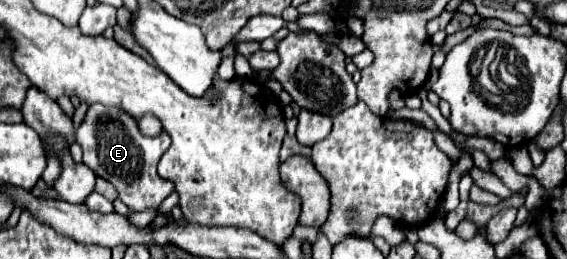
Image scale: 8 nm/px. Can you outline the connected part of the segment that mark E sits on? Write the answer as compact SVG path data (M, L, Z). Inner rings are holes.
M98 103L90 105L82 125L76 131L76 143L80 143L84 151L84 165L90 167L98 177L110 181L130 211L144 211L150 207L156 209L174 191L172 181L166 181L156 173L160 155L164 155L164 151L170 147L168 133L162 131L156 137L142 135L138 121L126 111ZM98 111L104 113L98 115Z

